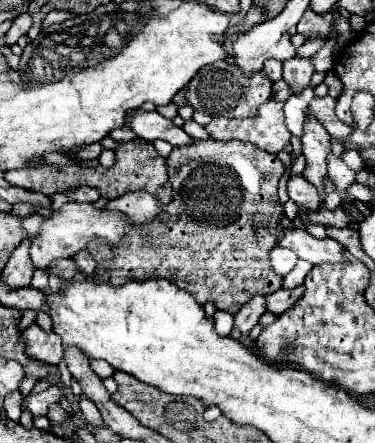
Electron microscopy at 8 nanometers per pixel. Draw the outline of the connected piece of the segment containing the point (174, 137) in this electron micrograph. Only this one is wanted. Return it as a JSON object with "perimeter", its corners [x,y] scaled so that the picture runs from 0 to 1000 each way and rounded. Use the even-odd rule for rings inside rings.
{"perimeter":[[[365,248],[349,262],[349,293],[392,321],[408,321],[419,312],[445,316],[461,330],[509,330],[520,321],[488,289],[472,289],[456,271],[435,266],[413,248],[408,253]]]}

